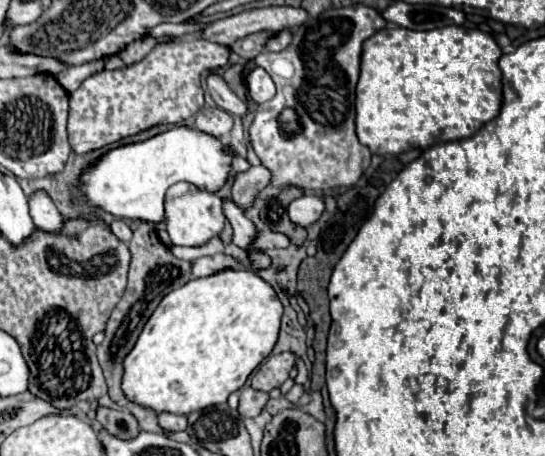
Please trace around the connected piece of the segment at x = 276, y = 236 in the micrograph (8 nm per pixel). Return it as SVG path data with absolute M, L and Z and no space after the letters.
M259 231L251 243L253 249L259 251L267 251L273 247L289 247L291 241L287 241L287 237L283 237L283 233L271 233L271 231Z

